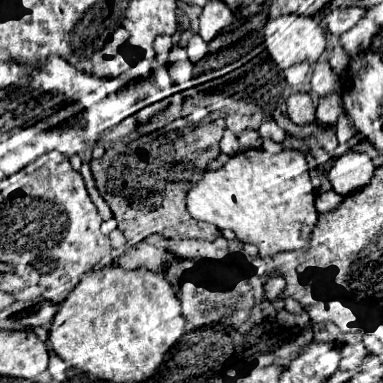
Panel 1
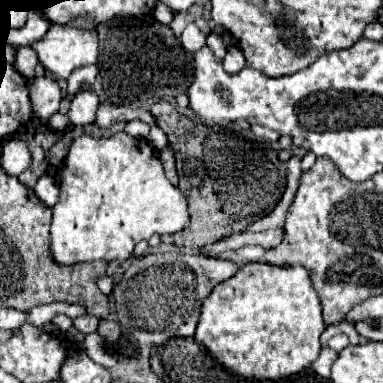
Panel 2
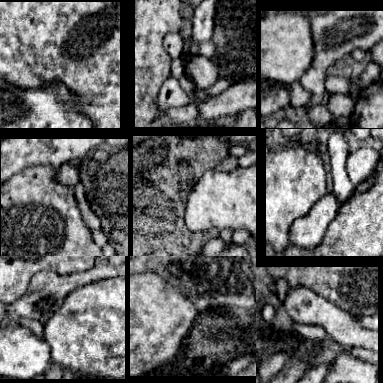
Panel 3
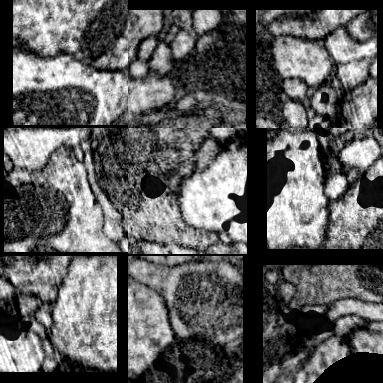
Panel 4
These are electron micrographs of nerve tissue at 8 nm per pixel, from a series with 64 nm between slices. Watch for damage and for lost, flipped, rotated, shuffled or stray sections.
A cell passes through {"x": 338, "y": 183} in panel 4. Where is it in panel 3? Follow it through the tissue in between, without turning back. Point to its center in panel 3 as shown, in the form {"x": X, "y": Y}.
{"x": 309, "y": 231}

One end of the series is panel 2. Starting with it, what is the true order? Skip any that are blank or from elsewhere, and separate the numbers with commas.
2, 4, 1, 3

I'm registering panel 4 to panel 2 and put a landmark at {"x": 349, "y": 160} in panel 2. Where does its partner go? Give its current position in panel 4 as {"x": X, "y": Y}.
{"x": 46, "y": 155}

